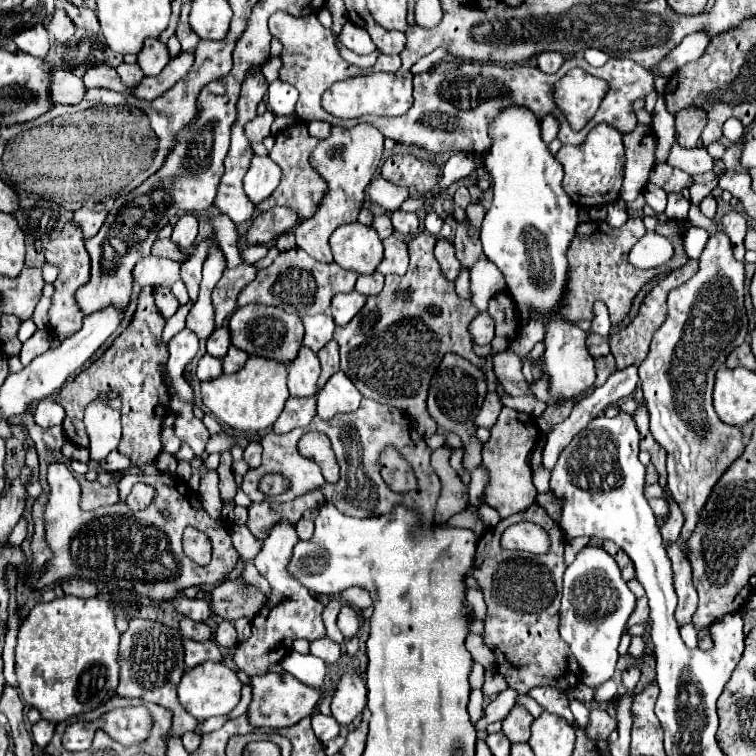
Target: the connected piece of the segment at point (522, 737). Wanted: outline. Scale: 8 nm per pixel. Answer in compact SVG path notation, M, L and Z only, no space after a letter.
M514 707L506 719L502 721L502 731L512 743L522 743L530 739L530 725L534 717L524 709L524 707Z

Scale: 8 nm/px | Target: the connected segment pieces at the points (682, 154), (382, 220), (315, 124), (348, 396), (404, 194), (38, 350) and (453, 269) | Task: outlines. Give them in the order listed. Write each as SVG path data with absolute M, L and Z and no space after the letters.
M674 145L670 151L670 157L666 161L672 167L678 167L682 171L686 171L688 175L700 175L706 173L714 167L712 157L706 153L704 147L694 147L694 149L684 149L680 145Z
M386 213L376 215L376 217L374 217L372 227L378 231L378 235L380 235L382 239L386 239L386 237L390 237L390 235L394 233L394 227L392 227L392 223L390 223L390 219L388 219L388 215L386 215Z
M310 121L308 131L312 131L314 137L318 137L318 139L326 139L332 133L332 125L328 121Z
M338 371L328 379L318 395L318 415L322 419L332 419L338 413L352 413L360 407L360 401L360 391L342 371Z
M378 177L368 185L368 195L370 195L372 203L376 203L388 211L394 211L408 199L410 191L408 191L408 187L398 187L398 185L392 185L390 181Z
M37 330L22 344L22 349L18 356L24 367L29 365L35 357L45 353L50 348L48 338L47 331Z
M438 239L434 253L436 253L436 259L438 259L438 263L440 263L444 275L446 275L450 281L454 281L456 275L458 275L458 271L460 271L460 261L456 259L454 245L452 245L450 241L446 241L446 239Z

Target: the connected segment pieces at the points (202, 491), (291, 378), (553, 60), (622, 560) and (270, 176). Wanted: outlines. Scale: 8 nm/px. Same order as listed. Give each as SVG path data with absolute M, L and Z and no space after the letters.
M202 469L200 473L200 489L198 489L200 501L204 505L204 509L208 509L208 513L216 519L220 519L220 511L222 511L222 501L218 495L218 473L210 471L210 469Z
M300 347L296 359L288 363L288 389L292 397L308 397L316 391L316 381L320 377L320 359L308 349Z
M546 51L546 53L538 53L536 55L536 63L538 63L540 71L544 71L544 73L556 73L560 69L560 65L564 63L564 59L556 51Z
M604 541L604 549L616 559L616 563L618 563L618 567L620 567L620 571L622 571L622 577L624 577L626 581L634 579L634 563L632 563L632 559L630 559L622 549L618 549L618 545L612 543L612 541Z
M254 155L250 169L244 177L246 195L258 205L280 183L280 167L268 155Z

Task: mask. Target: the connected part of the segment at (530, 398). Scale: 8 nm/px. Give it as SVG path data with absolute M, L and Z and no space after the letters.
M528 393L520 396L500 395L500 401L504 406L526 413L535 419L540 417L547 408L547 405L538 400L534 395Z

